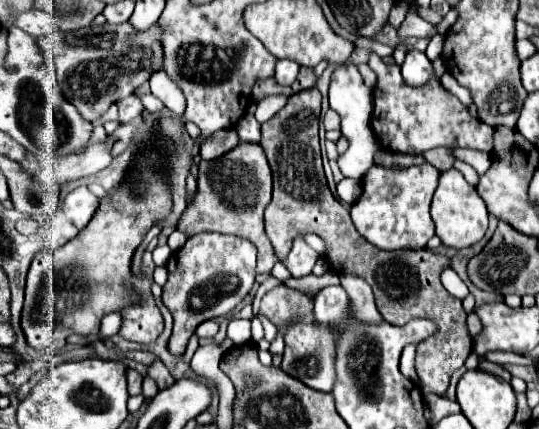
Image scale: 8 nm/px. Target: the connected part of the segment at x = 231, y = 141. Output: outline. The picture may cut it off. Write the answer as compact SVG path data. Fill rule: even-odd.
M234 128L216 132L216 134L212 134L212 136L200 146L200 158L202 158L202 160L214 160L214 158L230 152L238 142L240 142L240 138L238 138L238 134L236 134Z

